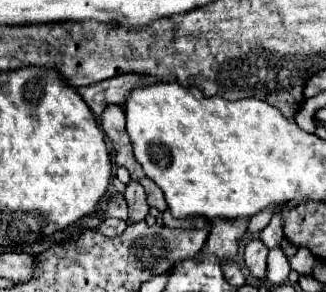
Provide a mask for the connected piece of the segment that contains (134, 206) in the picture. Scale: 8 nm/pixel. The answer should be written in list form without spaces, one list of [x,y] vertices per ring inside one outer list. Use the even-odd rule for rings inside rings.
[[[129,181],[123,197],[125,197],[127,207],[129,207],[129,221],[131,221],[131,223],[143,221],[145,215],[147,215],[147,211],[149,211],[149,205],[147,205],[147,201],[145,201],[147,195],[145,195],[141,183]]]

